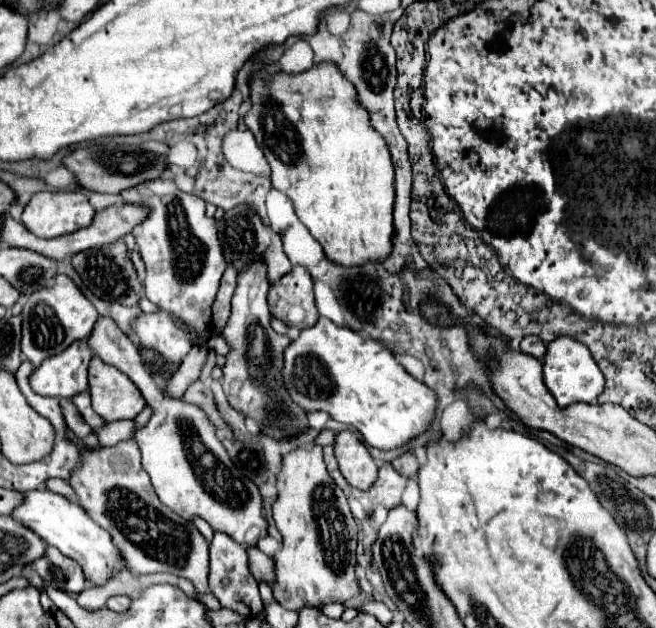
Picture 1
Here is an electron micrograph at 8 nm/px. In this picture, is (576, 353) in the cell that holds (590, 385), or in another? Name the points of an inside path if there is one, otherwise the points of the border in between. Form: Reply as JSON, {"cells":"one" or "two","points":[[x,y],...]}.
{"cells":"one","points":[[597,379]]}

